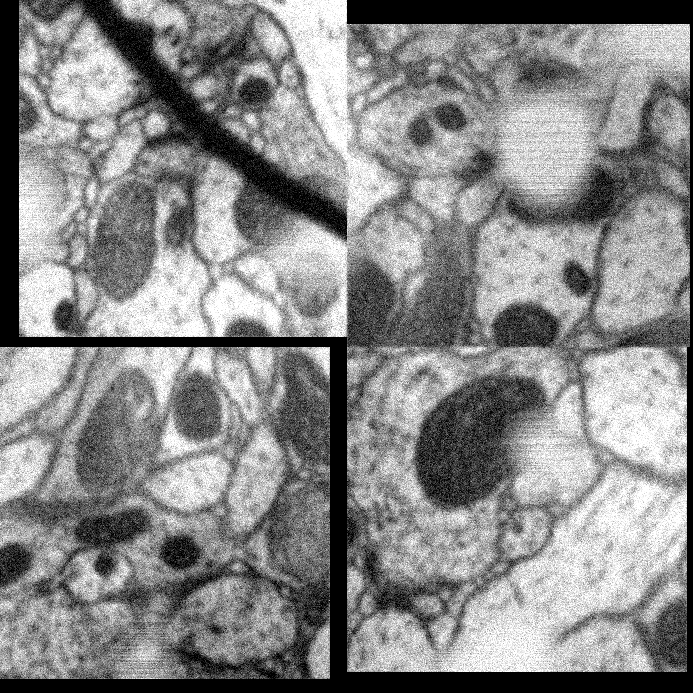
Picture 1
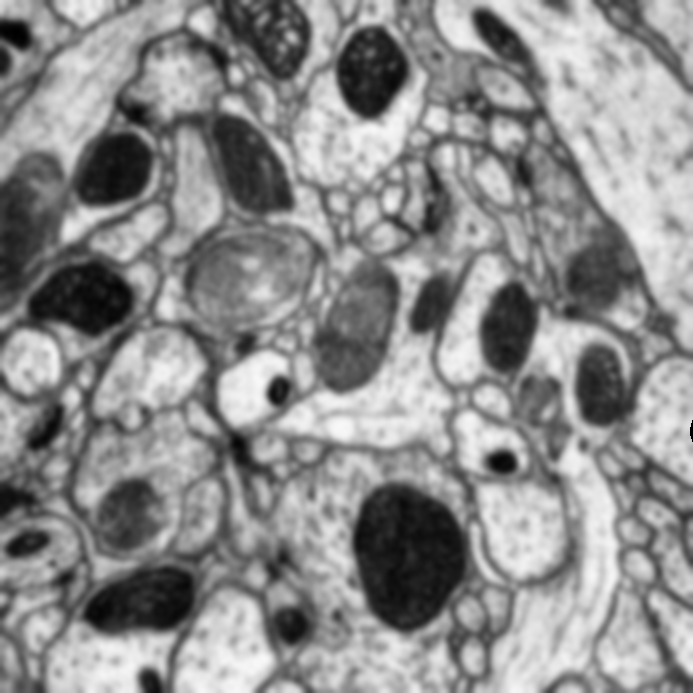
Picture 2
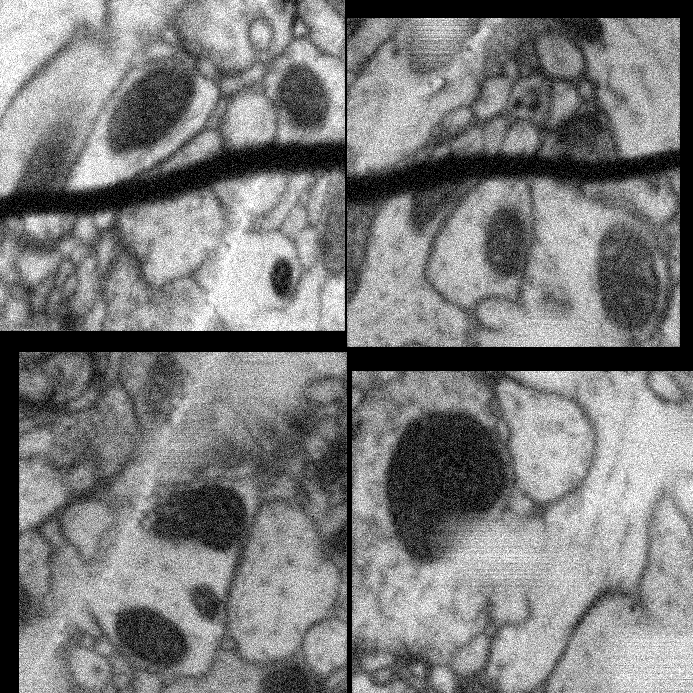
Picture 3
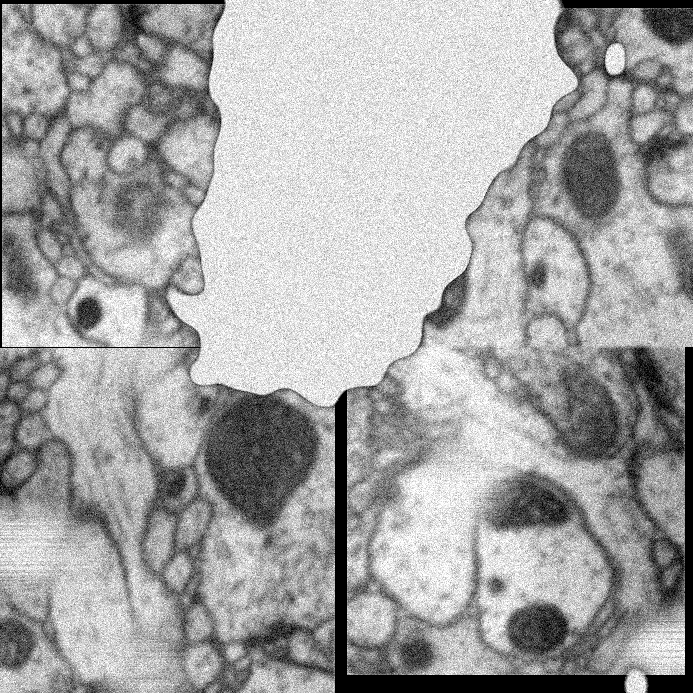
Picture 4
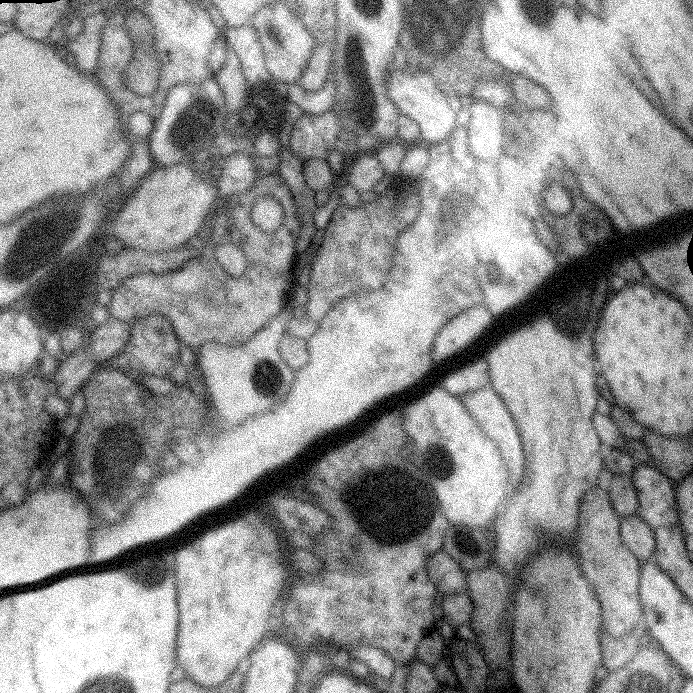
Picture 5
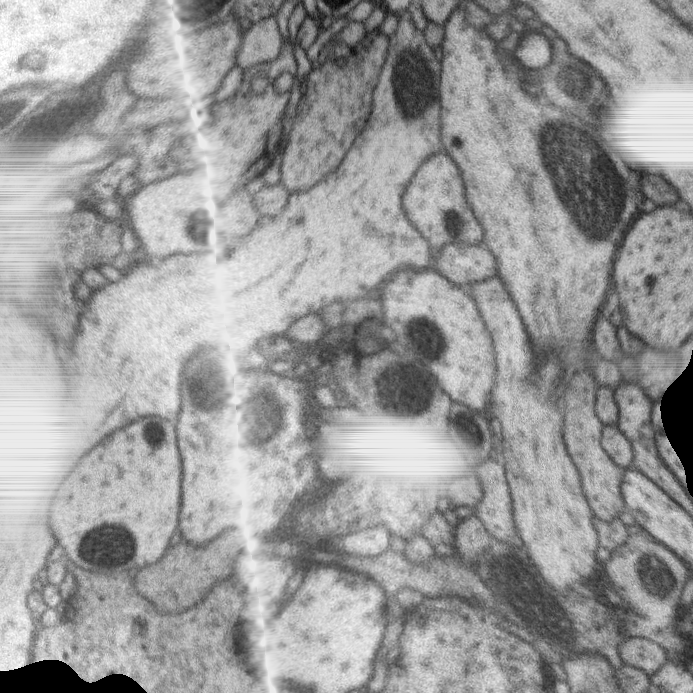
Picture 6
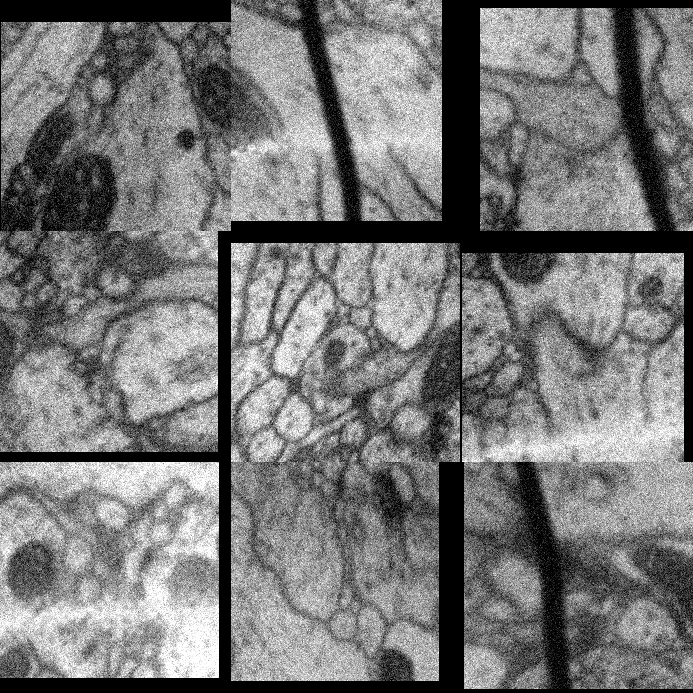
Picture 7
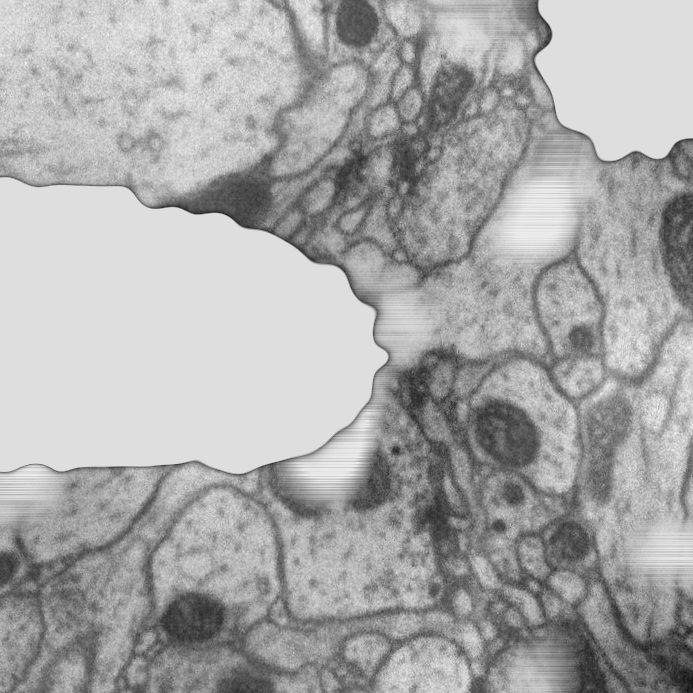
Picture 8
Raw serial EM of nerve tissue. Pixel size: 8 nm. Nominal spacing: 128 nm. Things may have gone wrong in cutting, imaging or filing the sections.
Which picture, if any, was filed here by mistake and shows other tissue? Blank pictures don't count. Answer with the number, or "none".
none

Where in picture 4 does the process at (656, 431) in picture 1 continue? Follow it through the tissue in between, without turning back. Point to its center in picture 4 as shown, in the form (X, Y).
(173, 414)

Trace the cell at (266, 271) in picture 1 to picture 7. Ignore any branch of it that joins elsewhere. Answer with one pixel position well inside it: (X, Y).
(651, 323)

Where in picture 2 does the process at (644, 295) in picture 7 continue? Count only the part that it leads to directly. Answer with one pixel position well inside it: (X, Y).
(490, 327)

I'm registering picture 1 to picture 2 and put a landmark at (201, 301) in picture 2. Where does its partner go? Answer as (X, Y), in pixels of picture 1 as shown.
(280, 552)

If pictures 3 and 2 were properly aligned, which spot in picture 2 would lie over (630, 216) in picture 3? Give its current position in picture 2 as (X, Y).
(605, 319)

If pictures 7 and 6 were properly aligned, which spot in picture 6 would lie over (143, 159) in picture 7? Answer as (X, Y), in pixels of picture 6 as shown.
(499, 119)

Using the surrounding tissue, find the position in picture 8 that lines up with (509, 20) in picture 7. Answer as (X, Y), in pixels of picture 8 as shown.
(339, 563)

